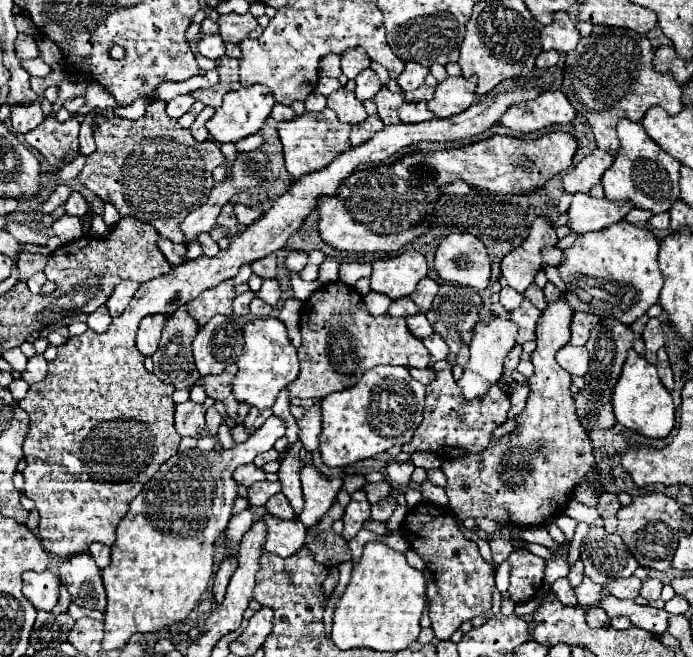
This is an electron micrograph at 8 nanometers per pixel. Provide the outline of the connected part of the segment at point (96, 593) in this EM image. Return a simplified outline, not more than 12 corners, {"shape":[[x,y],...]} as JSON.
{"shape":[[89,553],[65,559],[59,579],[75,605],[105,611]]}

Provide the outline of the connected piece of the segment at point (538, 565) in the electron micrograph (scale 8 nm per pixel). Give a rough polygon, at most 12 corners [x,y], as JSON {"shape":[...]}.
{"shape":[[517,549],[509,555],[515,603],[535,597],[545,559]]}

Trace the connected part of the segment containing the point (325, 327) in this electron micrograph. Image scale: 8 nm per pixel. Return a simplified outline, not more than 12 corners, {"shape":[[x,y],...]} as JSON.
{"shape":[[341,281],[303,303],[289,397],[323,399],[375,365],[429,367],[405,317]]}

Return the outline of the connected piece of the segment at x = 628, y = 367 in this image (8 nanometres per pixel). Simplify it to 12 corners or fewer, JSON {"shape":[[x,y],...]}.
{"shape":[[635,349],[613,389],[615,419],[663,439],[675,405]]}

